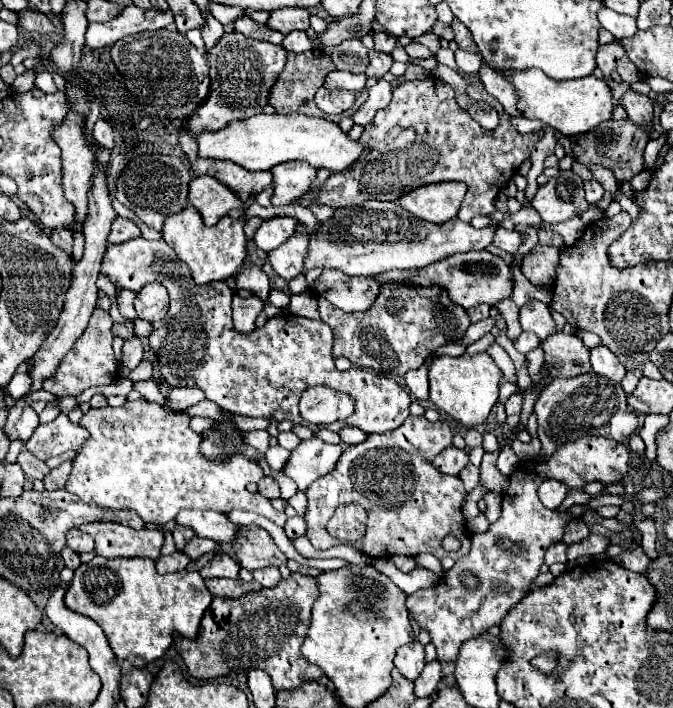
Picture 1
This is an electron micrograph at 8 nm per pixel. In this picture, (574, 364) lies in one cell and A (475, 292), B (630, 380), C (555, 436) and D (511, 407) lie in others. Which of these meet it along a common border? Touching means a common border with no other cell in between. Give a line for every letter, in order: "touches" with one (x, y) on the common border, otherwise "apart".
A: apart
B: apart
C: touches (573, 377)
D: apart

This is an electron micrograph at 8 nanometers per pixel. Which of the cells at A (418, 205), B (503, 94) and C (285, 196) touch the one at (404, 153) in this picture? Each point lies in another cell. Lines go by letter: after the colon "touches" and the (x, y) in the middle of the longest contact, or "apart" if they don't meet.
A: touches (439, 182)
B: touches (495, 99)
C: touches (303, 196)

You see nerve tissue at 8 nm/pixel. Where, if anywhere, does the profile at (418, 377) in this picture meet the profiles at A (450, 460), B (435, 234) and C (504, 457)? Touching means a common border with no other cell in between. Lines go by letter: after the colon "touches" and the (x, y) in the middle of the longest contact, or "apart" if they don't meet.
A: apart
B: apart
C: apart

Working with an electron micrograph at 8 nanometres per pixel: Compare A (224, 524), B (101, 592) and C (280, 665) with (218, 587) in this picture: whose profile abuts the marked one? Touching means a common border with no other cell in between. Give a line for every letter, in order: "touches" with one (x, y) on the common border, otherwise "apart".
A: apart
B: touches (208, 589)
C: touches (236, 597)

